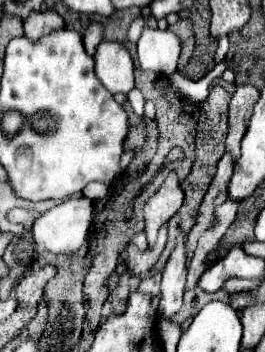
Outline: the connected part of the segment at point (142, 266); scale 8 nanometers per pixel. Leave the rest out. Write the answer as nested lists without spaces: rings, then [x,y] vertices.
[[[166,224],[160,228],[160,234],[158,234],[158,240],[156,240],[156,246],[152,248],[146,248],[146,250],[138,250],[134,242],[128,244],[128,270],[136,276],[144,276],[160,258],[164,246],[166,246],[166,234],[168,234],[168,228]]]

